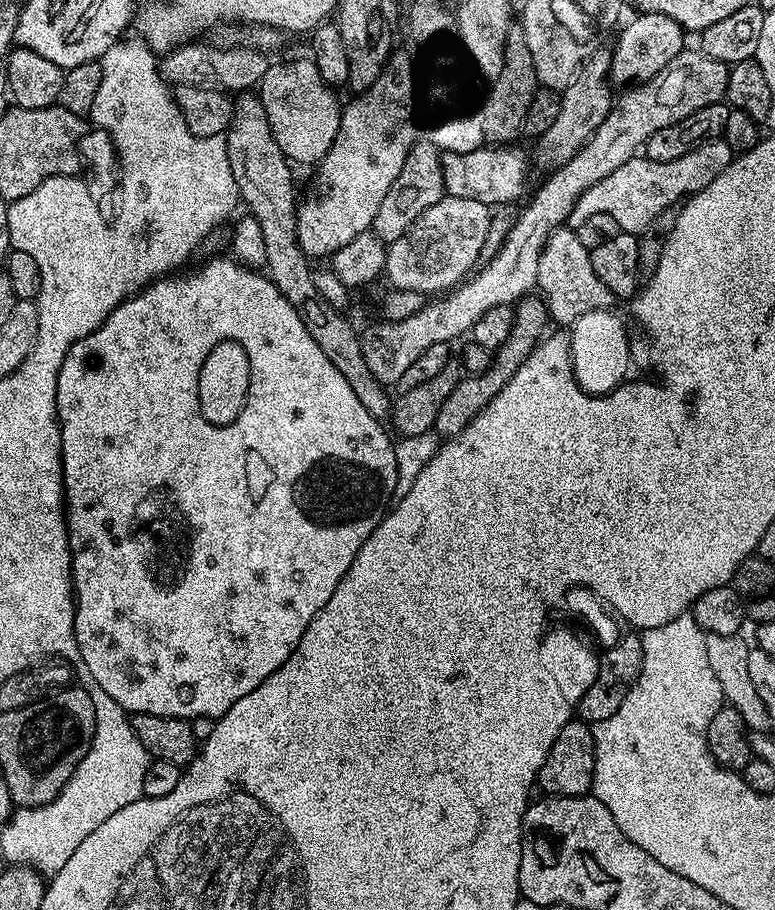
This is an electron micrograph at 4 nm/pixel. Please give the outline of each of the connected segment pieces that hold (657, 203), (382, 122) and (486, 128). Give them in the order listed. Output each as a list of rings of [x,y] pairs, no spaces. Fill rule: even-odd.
[[[723,138],[706,142],[690,150],[690,154],[674,158],[674,162],[654,162],[643,154],[637,154],[630,162],[622,162],[622,166],[618,166],[614,174],[602,178],[602,182],[594,182],[594,186],[574,202],[574,210],[570,210],[567,223],[575,229],[594,214],[610,214],[622,232],[638,234],[646,230],[662,210],[679,205],[685,198],[710,186],[710,182],[730,166],[733,158],[734,149]]]
[[[393,55],[368,91],[355,99],[341,111],[332,148],[315,169],[316,193],[309,200],[301,199],[296,209],[298,242],[309,258],[331,258],[346,242],[371,229],[386,190],[394,186],[406,154],[418,139],[412,121],[412,64],[406,57]]]
[[[514,26],[506,34],[506,58],[502,58],[502,70],[498,78],[487,85],[488,97],[482,100],[482,130],[485,141],[492,146],[508,146],[521,139],[523,123],[526,119],[530,102],[538,89],[534,57],[526,46],[526,34],[522,34],[519,26]]]

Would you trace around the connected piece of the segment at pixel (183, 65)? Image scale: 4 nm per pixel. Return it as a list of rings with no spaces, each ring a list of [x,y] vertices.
[[[189,42],[179,48],[172,49],[159,61],[161,76],[169,85],[194,86],[195,88],[218,88],[229,94],[247,93],[255,89],[260,79],[266,74],[270,60],[258,48],[243,46],[244,48],[210,48]]]

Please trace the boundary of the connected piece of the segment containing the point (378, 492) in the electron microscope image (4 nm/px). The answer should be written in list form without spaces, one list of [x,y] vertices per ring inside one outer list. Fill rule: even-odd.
[[[232,258],[208,260],[197,272],[192,272],[189,276],[176,275],[180,274],[168,274],[159,280],[154,280],[147,288],[137,292],[134,296],[129,296],[127,300],[123,300],[105,318],[104,324],[98,326],[98,330],[86,334],[86,338],[82,338],[78,342],[74,342],[74,346],[70,346],[70,350],[58,370],[56,416],[60,420],[64,498],[68,518],[68,541],[72,551],[72,587],[76,601],[74,630],[76,631],[78,650],[82,654],[82,662],[86,662],[86,667],[93,674],[95,681],[127,713],[176,716],[180,720],[192,722],[195,721],[195,716],[218,718],[222,714],[226,714],[226,710],[230,710],[230,706],[234,706],[234,702],[238,702],[238,698],[250,694],[250,690],[254,690],[263,680],[270,678],[270,674],[274,674],[274,670],[278,670],[282,666],[282,662],[286,662],[286,658],[290,658],[290,654],[298,646],[302,634],[306,634],[306,626],[310,626],[314,614],[318,614],[318,610],[322,610],[322,606],[326,606],[326,602],[330,602],[330,594],[334,594],[334,590],[338,590],[338,582],[342,582],[346,570],[350,570],[350,562],[354,562],[358,550],[362,550],[362,542],[366,542],[366,538],[370,538],[370,534],[380,525],[381,520],[389,511],[396,480],[396,444],[391,435],[388,437],[384,433],[385,425],[374,419],[370,410],[366,410],[366,406],[362,406],[362,402],[358,402],[354,390],[350,390],[350,382],[346,382],[346,378],[342,378],[342,374],[338,374],[338,366],[334,366],[334,362],[330,362],[330,358],[326,358],[326,354],[322,354],[318,342],[314,342],[314,338],[310,338],[310,330],[306,330],[302,318],[298,318],[294,306],[290,306],[290,302],[286,302],[286,298],[280,293],[278,286],[274,286],[274,282],[269,280],[267,275],[245,267]],[[152,452],[170,452],[170,488],[176,488],[176,500],[180,500],[180,508],[184,508],[184,512],[188,512],[188,520],[192,520],[192,528],[196,528],[196,536],[192,536],[192,564],[188,564],[188,576],[184,576],[184,580],[180,580],[180,588],[176,588],[176,592],[164,592],[164,588],[156,588],[156,584],[152,584],[152,580],[148,580],[148,568],[144,568],[144,560],[140,560],[140,548],[136,548],[136,540],[118,540],[116,528],[112,526],[112,522],[108,518],[108,512],[114,512],[114,510],[128,505],[128,492],[134,492],[136,484],[144,484],[142,474],[144,474],[148,462],[152,460]]]

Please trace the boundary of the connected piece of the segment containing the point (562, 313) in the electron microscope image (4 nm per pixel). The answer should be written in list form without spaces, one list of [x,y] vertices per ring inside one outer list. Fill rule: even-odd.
[[[561,226],[551,232],[544,243],[538,258],[536,288],[548,308],[549,317],[565,326],[571,326],[587,311],[611,309],[614,304],[612,292],[602,286],[598,274],[594,274],[594,266],[590,266],[590,252],[586,246],[582,246],[582,242],[578,242],[575,231],[568,226]]]

